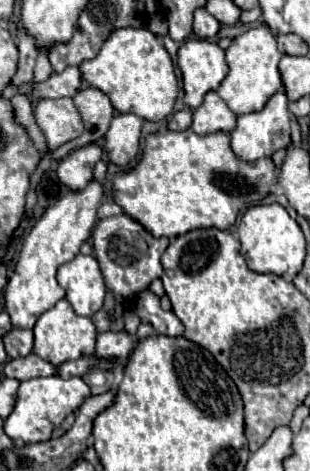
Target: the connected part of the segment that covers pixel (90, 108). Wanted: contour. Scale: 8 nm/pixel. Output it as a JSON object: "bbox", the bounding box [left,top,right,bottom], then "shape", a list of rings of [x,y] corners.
{"bbox":[52,87,114,159],"shape":[[[94,87],[80,89],[74,95],[74,105],[78,109],[82,121],[84,121],[84,133],[78,139],[58,147],[52,153],[54,159],[62,159],[72,149],[102,139],[106,135],[106,129],[110,127],[112,117],[114,117],[114,107],[110,103],[110,99],[100,89],[94,89]]]}

